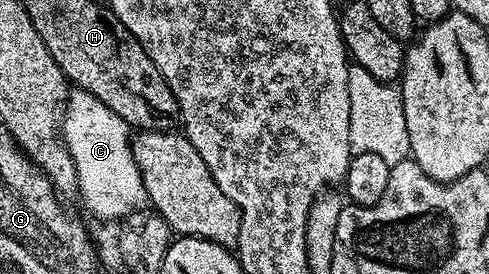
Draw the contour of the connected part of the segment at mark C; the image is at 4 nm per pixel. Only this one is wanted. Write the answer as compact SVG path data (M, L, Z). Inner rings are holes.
M73 89L64 111L62 137L78 172L78 198L88 205L90 213L123 220L135 210L145 209L148 193L132 155L134 134L122 116L110 112L110 108L90 96L90 92Z

